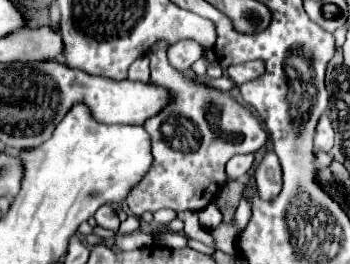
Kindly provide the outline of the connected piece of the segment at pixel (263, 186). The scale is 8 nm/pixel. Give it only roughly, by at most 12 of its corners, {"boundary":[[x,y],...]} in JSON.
{"boundary":[[274,151],[256,165],[258,191],[272,199],[282,189],[282,171]]}

